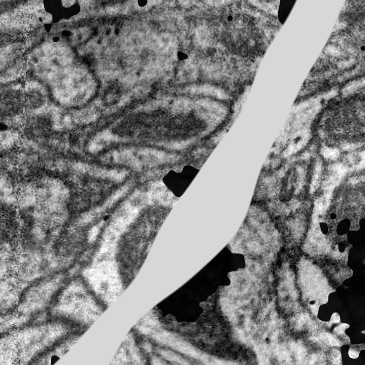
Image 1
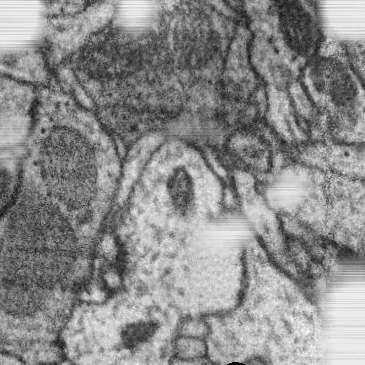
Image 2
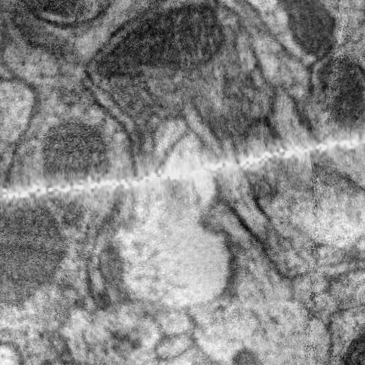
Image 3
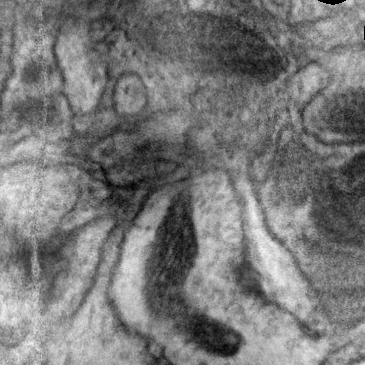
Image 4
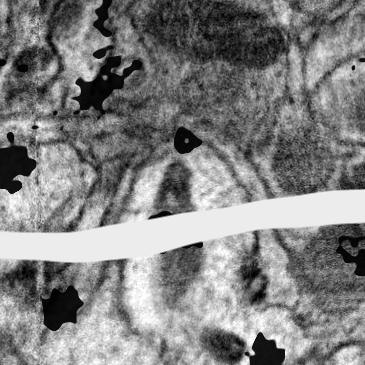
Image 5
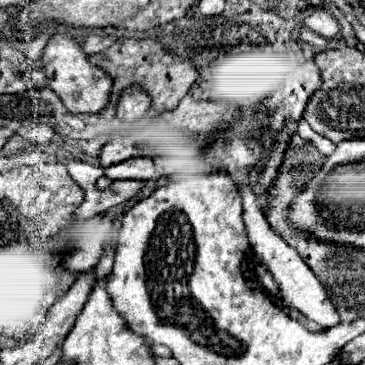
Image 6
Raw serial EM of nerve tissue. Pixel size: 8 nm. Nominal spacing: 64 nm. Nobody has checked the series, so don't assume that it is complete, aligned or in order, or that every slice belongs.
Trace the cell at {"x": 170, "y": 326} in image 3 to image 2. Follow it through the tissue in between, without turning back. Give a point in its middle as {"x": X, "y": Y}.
{"x": 191, "y": 328}

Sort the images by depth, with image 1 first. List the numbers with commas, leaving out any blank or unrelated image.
1, 6, 4, 5, 2, 3

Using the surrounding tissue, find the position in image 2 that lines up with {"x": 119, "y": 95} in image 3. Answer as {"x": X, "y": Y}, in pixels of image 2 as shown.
{"x": 105, "y": 99}

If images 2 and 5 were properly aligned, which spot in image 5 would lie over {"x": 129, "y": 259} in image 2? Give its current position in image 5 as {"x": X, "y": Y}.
{"x": 240, "y": 267}

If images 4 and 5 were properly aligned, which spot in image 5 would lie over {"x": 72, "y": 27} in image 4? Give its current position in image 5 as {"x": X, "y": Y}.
{"x": 72, "y": 16}

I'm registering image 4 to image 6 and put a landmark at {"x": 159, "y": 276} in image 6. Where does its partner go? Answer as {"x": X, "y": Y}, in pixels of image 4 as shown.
{"x": 156, "y": 281}

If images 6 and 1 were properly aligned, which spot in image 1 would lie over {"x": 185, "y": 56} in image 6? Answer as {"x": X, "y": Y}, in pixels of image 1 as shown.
{"x": 164, "y": 39}

